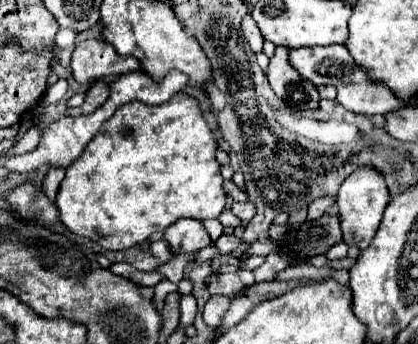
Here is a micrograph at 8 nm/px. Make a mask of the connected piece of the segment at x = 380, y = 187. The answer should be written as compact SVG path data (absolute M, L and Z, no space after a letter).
M368 165L358 167L354 173L350 173L338 191L338 215L342 219L342 235L344 235L344 243L346 245L356 245L360 249L368 247L372 237L378 231L380 219L382 219L382 211L386 207L386 203L390 201L390 191L386 187L384 175Z

